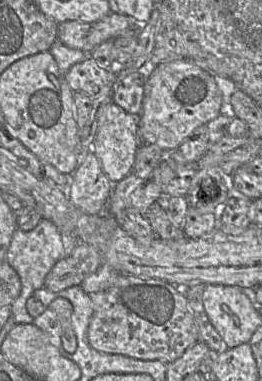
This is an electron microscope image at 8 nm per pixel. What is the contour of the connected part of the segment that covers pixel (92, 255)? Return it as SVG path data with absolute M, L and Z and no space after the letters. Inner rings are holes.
M79 242L70 255L59 260L47 273L43 287L51 292L59 292L80 285L102 263L102 255L96 247Z

